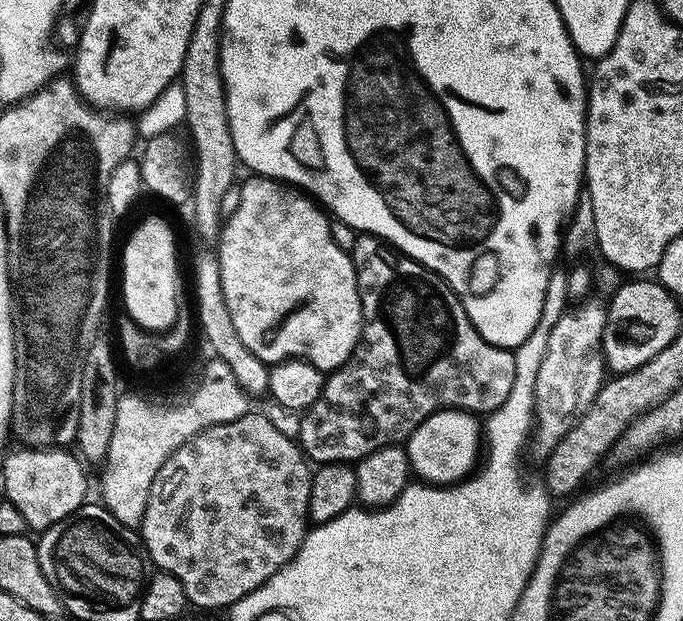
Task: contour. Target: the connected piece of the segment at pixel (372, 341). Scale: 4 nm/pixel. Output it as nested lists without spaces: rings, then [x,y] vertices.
[[[367,234],[357,235],[356,245],[350,255],[352,263],[356,265],[356,285],[360,291],[360,309],[364,315],[364,323],[360,340],[356,344],[356,349],[350,354],[350,358],[341,368],[335,369],[325,379],[324,389],[318,402],[314,402],[314,406],[310,406],[299,417],[301,420],[298,443],[304,449],[304,455],[308,457],[309,461],[315,462],[317,465],[355,465],[362,458],[366,458],[378,450],[403,445],[410,438],[410,434],[414,434],[416,427],[422,422],[426,422],[426,418],[430,418],[430,414],[441,412],[447,408],[458,408],[473,414],[481,414],[480,412],[491,414],[504,405],[506,398],[510,398],[510,392],[514,390],[518,367],[517,353],[494,346],[490,342],[486,342],[486,338],[482,338],[482,334],[478,334],[478,330],[472,325],[472,320],[466,314],[463,302],[456,297],[456,291],[438,273],[419,264],[417,260],[411,260],[403,252],[398,252],[395,248],[385,244],[383,240]]]

